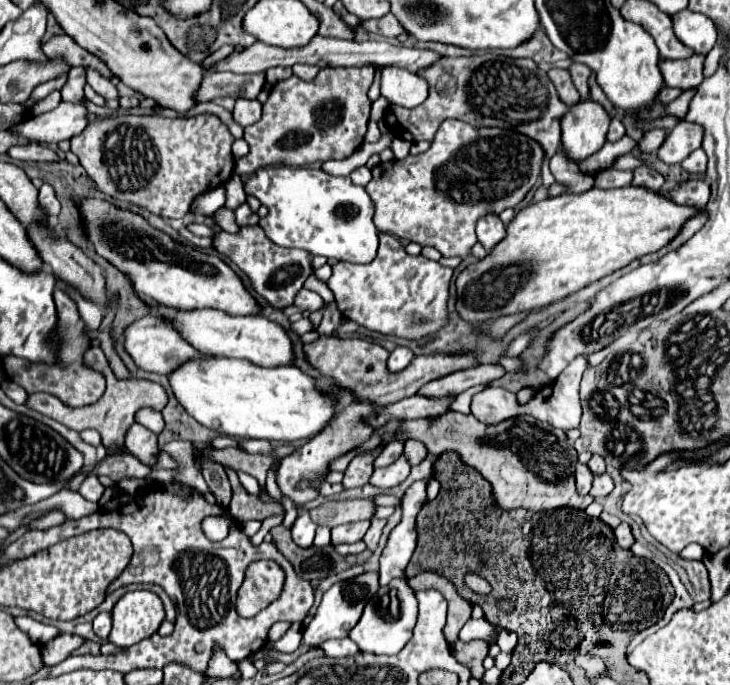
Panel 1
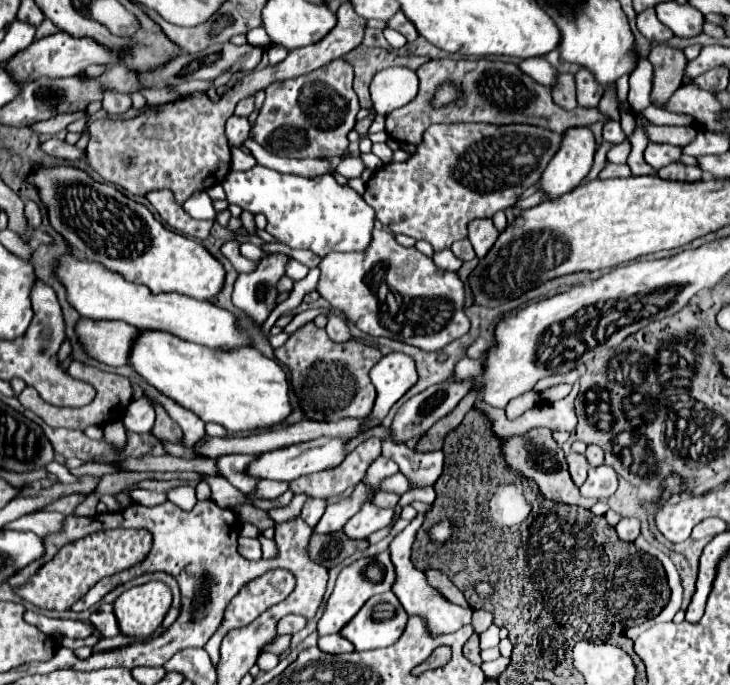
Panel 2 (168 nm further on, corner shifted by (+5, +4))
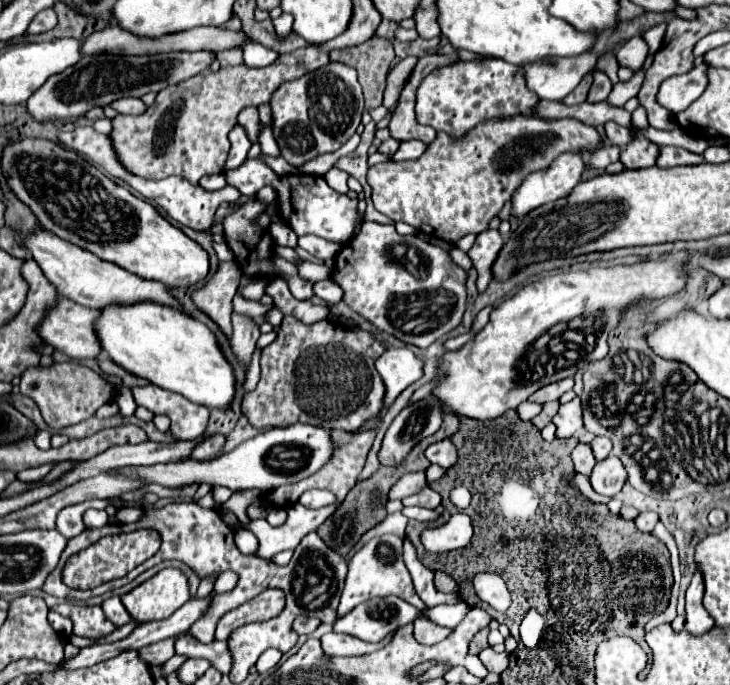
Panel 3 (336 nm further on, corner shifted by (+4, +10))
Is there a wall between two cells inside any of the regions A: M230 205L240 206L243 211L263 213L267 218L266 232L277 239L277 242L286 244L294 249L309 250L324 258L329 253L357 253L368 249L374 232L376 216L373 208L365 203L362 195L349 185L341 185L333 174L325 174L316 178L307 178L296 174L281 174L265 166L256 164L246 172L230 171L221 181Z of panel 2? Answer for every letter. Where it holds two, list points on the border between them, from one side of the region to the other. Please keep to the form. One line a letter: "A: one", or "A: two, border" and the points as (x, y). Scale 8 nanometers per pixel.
A: one

